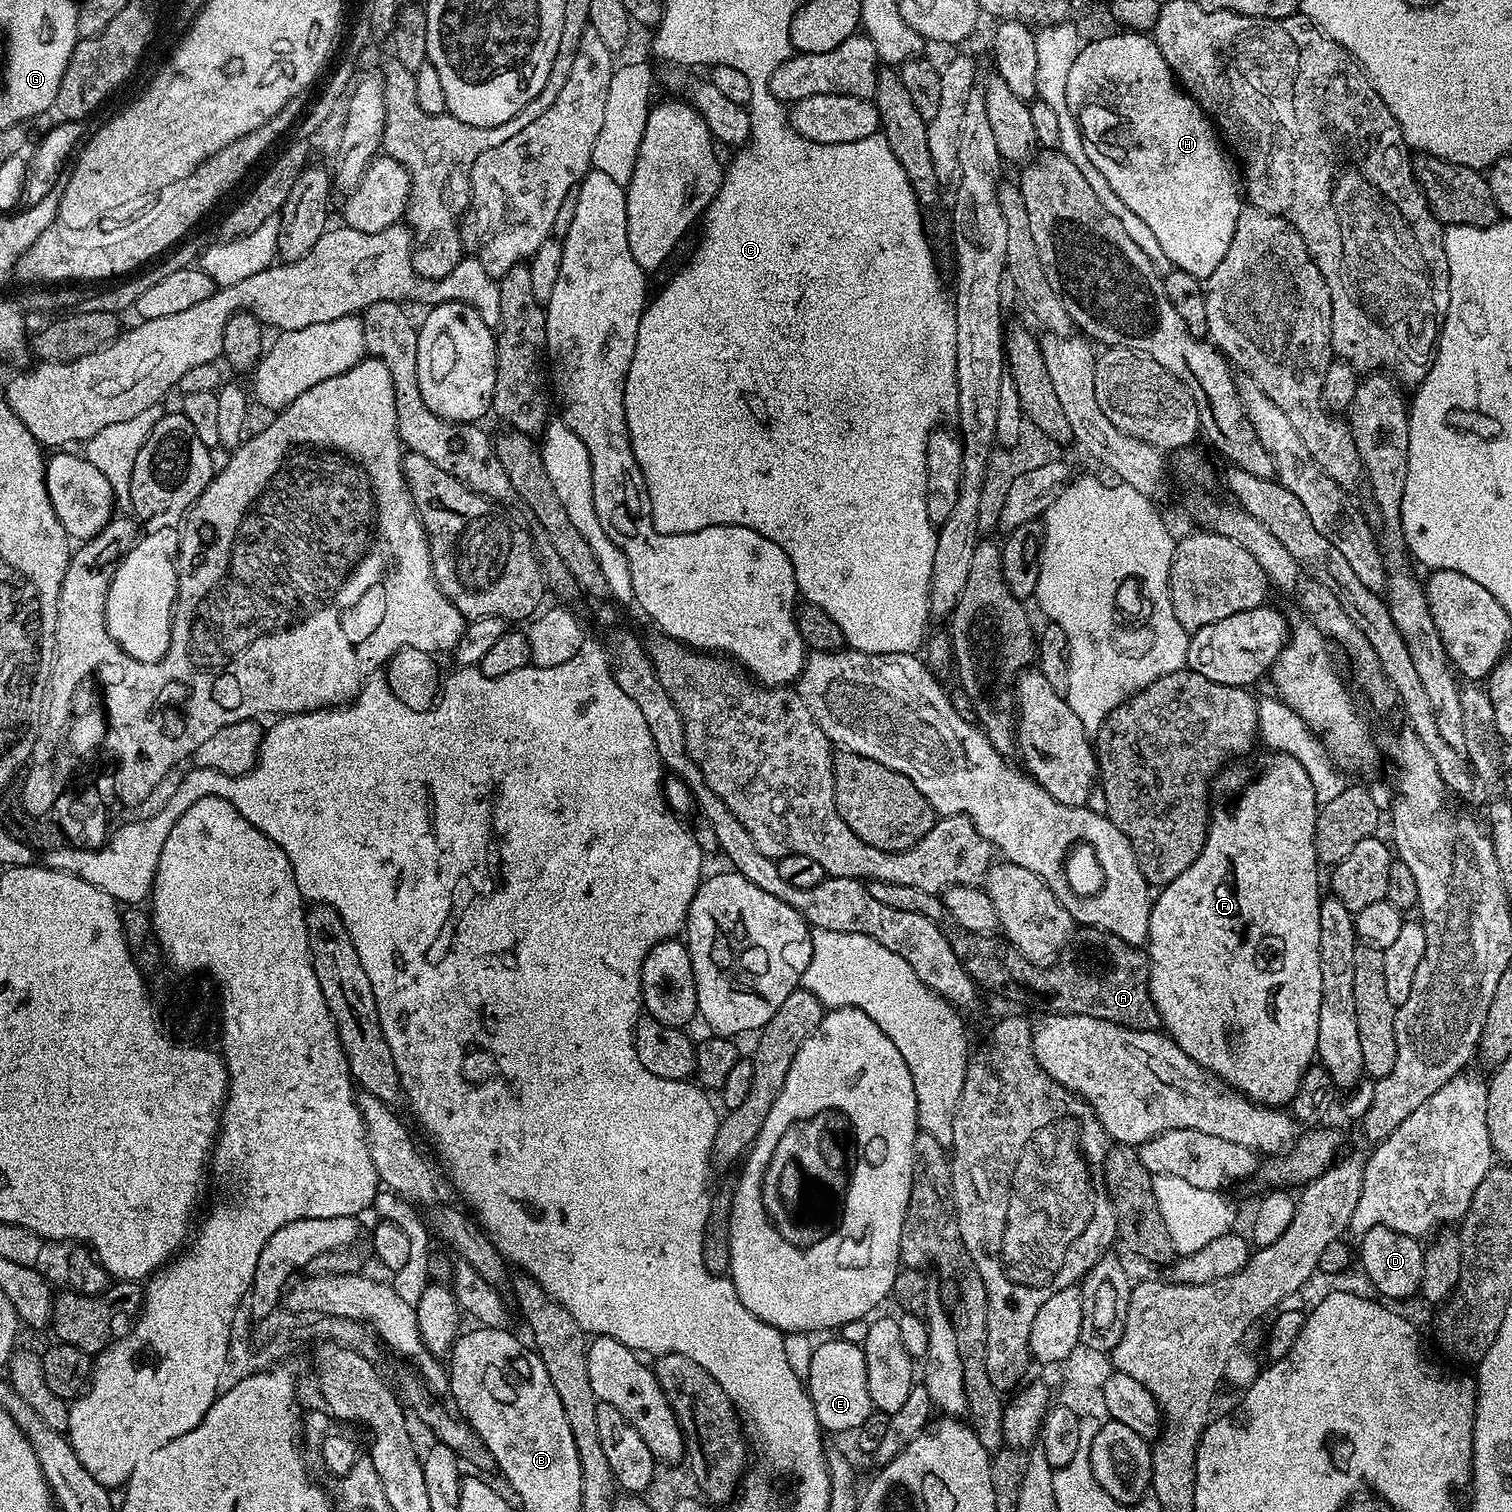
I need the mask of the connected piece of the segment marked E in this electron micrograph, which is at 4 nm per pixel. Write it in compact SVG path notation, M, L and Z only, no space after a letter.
M833 1338L822 1343L812 1354L806 1372L806 1387L815 1416L823 1431L859 1431L874 1410L865 1376L865 1358L861 1345Z

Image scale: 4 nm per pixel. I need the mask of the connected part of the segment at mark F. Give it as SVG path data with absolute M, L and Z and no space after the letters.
M1265 754L1260 764L1253 768L1240 768L1237 772L1221 771L1210 785L1210 819L1208 837L1194 862L1174 878L1174 882L1163 885L1152 901L1150 926L1146 941L1148 958L1148 985L1154 1006L1160 1015L1163 1031L1171 1036L1185 1054L1199 1068L1207 1070L1217 1081L1223 1082L1231 1091L1247 1096L1256 1104L1267 1104L1269 1108L1291 1105L1298 1094L1299 1083L1309 1067L1317 1059L1318 1010L1322 1006L1322 966L1318 954L1318 910L1322 899L1320 872L1314 846L1316 813L1318 805L1310 774L1294 757Z

